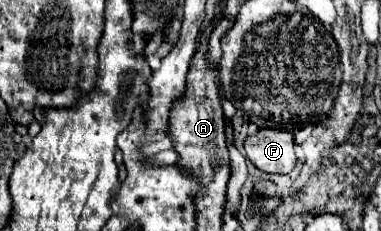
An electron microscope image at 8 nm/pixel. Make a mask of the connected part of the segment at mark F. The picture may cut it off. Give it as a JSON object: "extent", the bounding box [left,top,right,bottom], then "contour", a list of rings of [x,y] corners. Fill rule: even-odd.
{"extent":[244,128,296,174],"contour":[[[260,128],[244,140],[244,150],[246,158],[268,174],[288,174],[296,164],[294,140],[286,130]]]}

